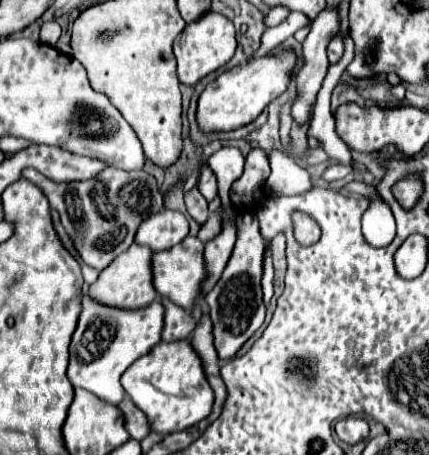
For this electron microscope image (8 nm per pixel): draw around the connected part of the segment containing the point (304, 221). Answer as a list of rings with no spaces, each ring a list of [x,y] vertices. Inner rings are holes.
[[[295,211],[293,214],[296,214],[296,216],[294,216],[294,228],[296,228],[296,240],[300,240],[300,244],[304,244],[304,246],[308,246],[308,244],[314,244],[314,240],[318,240],[318,238],[320,238],[320,228],[319,226],[316,226],[315,220],[310,216],[302,216],[302,214],[306,213],[302,213],[300,211]]]

